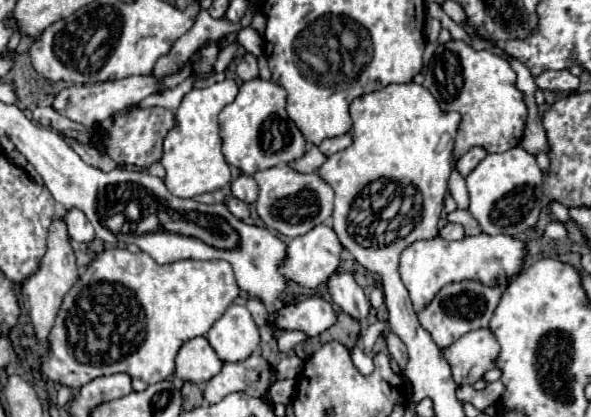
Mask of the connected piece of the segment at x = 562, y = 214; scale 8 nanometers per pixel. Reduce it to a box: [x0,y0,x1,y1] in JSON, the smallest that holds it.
[551,203,571,225]

